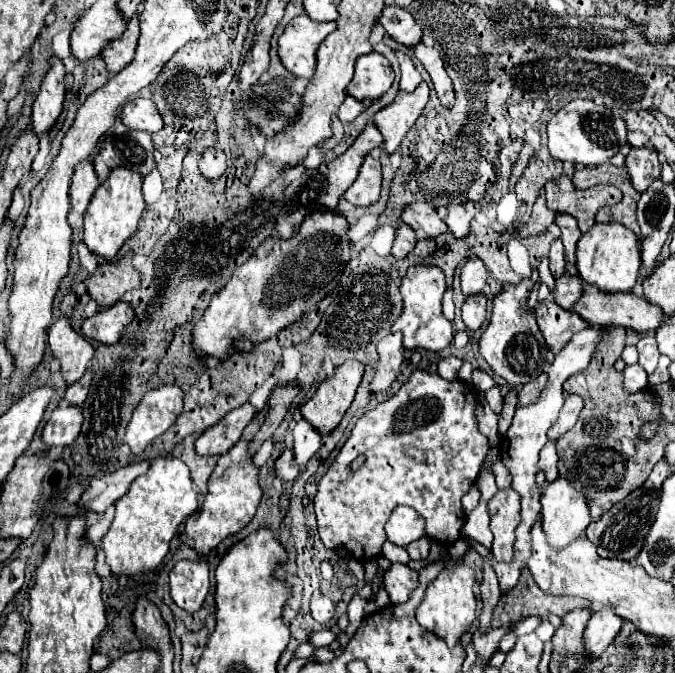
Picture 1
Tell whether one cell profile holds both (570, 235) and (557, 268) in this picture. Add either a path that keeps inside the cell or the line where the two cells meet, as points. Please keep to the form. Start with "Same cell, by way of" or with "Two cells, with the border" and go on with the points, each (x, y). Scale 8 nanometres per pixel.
Two cells, with the border (561, 238), (565, 250), (567, 273)

